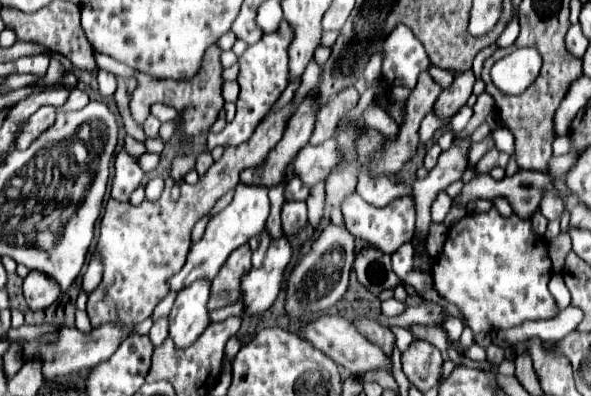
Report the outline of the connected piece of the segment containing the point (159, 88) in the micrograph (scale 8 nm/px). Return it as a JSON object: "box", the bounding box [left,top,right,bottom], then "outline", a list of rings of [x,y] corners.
{"box":[131,45,223,136],"outline":[[[211,45],[203,55],[205,65],[195,73],[193,79],[157,81],[157,79],[153,79],[149,75],[137,73],[135,79],[139,81],[139,87],[131,95],[131,115],[137,119],[137,123],[143,123],[149,117],[149,107],[153,103],[165,103],[165,105],[169,105],[173,109],[179,109],[179,111],[185,109],[182,127],[188,135],[196,136],[209,131],[215,123],[215,119],[217,119],[217,113],[223,107],[223,97],[221,97],[223,79],[221,79],[219,55],[221,55],[221,49],[217,45]]]}

